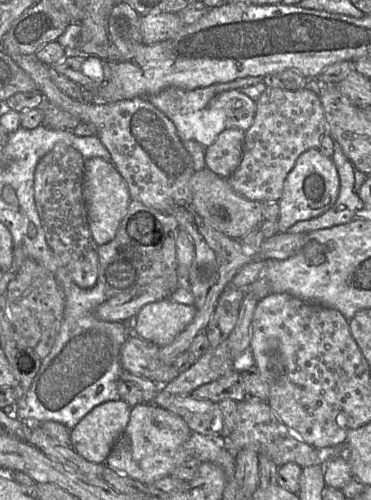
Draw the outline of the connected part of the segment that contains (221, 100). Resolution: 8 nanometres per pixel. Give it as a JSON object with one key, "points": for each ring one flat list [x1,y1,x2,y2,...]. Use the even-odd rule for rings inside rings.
{"points":[[228,90,212,98,209,107,224,110,225,128,238,128,246,132,254,119,256,101,239,90]]}

